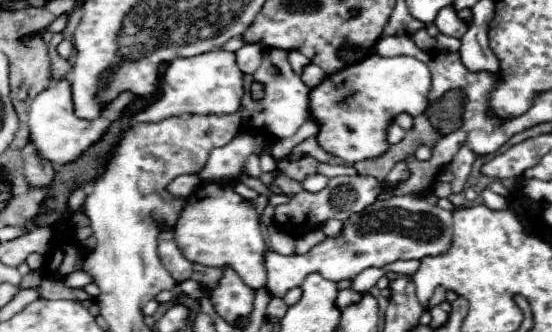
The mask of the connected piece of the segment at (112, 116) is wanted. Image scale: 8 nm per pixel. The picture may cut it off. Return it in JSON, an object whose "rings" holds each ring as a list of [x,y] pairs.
{"rings":[[[60,78],[56,82],[52,82],[44,92],[40,92],[36,96],[36,100],[32,102],[30,116],[28,116],[30,140],[36,144],[40,156],[50,160],[54,166],[56,164],[68,164],[68,162],[76,160],[88,146],[92,146],[96,140],[100,140],[100,136],[106,132],[106,128],[124,112],[124,108],[132,102],[132,98],[134,96],[130,92],[122,92],[112,102],[104,104],[102,114],[98,118],[84,120],[84,118],[78,118],[74,114],[70,82],[66,78]]]}

